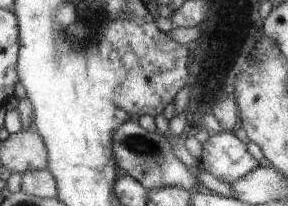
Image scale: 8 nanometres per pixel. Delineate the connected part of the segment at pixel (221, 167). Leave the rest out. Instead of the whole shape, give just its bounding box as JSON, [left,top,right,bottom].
[199,130,257,184]

